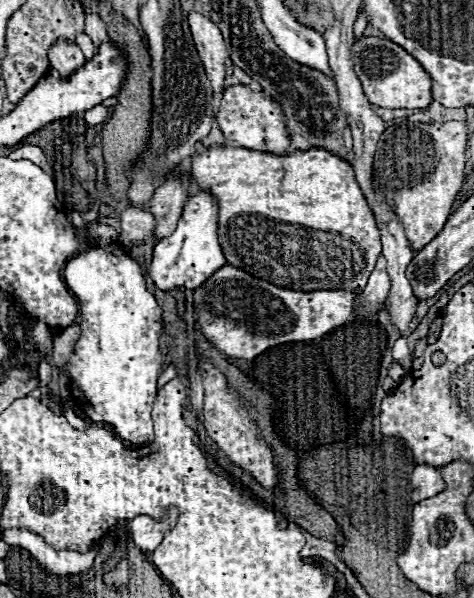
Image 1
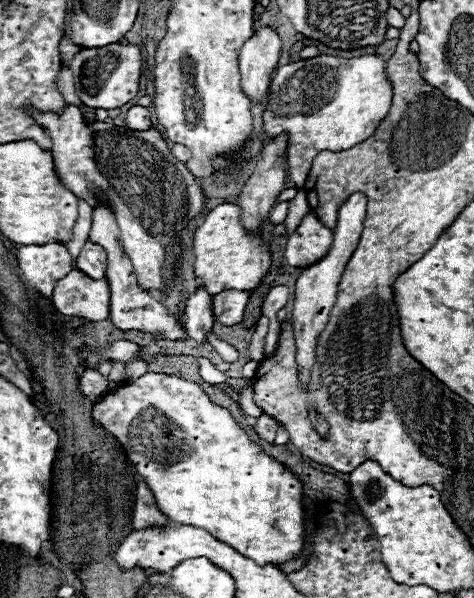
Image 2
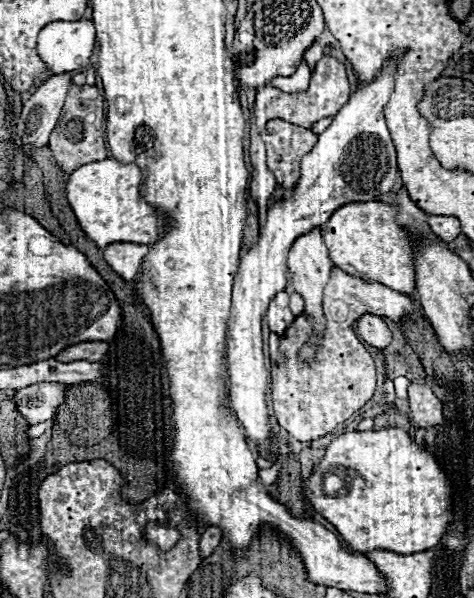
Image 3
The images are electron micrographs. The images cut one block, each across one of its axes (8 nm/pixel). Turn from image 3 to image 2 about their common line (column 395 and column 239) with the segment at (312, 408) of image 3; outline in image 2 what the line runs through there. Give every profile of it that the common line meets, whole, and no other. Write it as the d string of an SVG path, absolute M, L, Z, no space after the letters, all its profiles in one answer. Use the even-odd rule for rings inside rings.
M226 290L222 294L216 294L212 300L214 316L220 324L236 324L242 320L246 304L248 304L248 292L246 290Z

